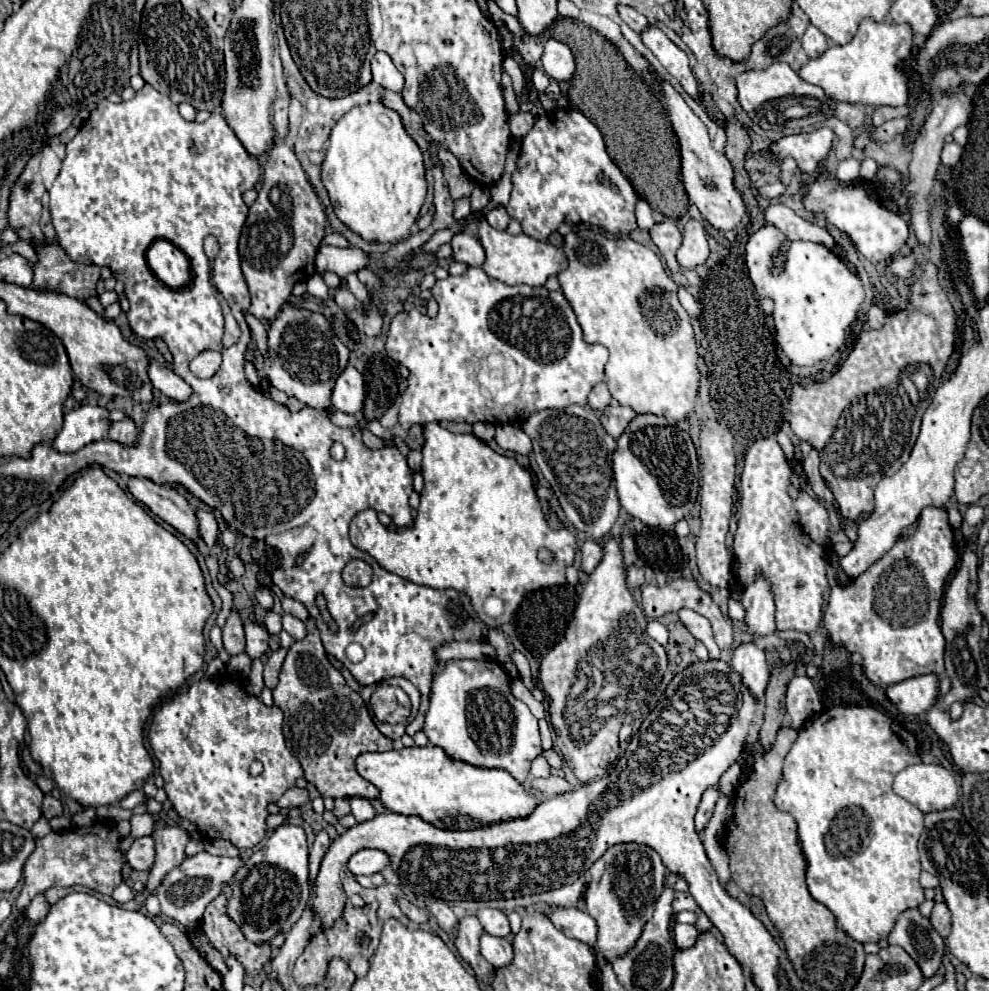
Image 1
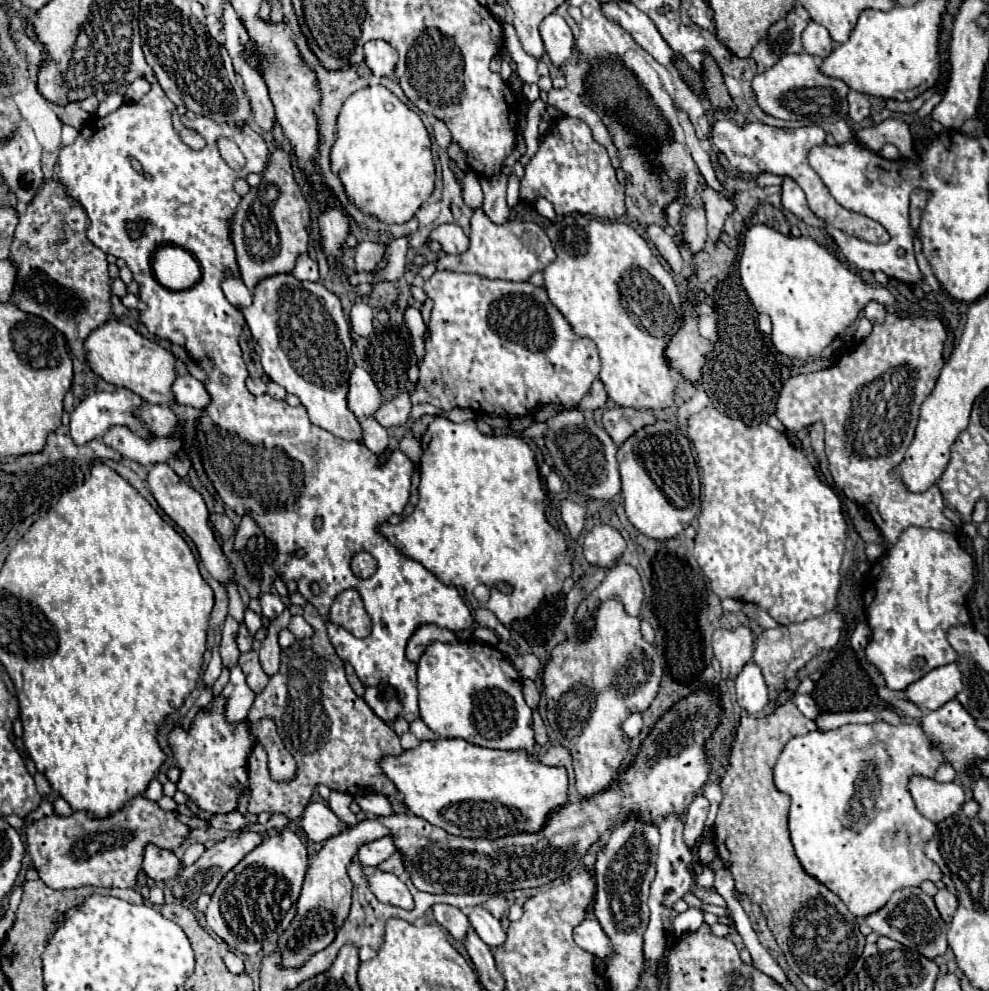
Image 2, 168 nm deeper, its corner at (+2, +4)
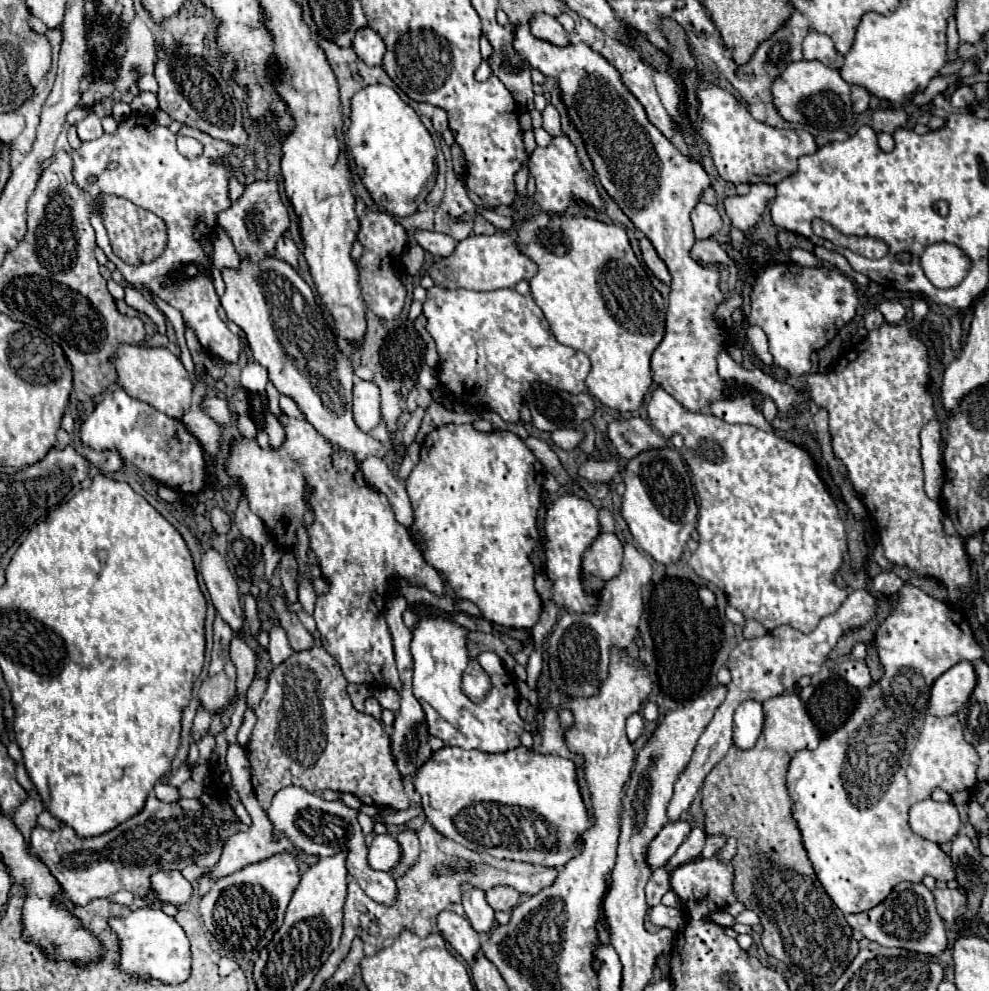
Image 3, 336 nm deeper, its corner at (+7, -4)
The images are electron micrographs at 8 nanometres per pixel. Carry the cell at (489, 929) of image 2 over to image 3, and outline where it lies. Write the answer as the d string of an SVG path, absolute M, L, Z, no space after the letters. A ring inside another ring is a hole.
M462 883L460 889L462 889L462 905L472 927L478 933L488 933L494 925L494 909L488 905L484 891L472 883Z

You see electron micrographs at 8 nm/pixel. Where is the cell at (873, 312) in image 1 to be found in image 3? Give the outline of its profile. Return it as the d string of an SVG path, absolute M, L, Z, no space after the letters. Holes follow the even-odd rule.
M872 309L872 311L864 317L864 323L866 323L866 329L868 329L868 331L878 329L878 327L884 323L884 315L882 315L878 309Z

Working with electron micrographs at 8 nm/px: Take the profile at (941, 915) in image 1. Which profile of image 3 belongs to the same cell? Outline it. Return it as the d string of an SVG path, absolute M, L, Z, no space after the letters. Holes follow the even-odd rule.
M934 889L932 891L936 897L936 907L938 907L938 915L946 921L946 923L954 923L954 919L962 917L966 913L966 893L958 891L958 889Z

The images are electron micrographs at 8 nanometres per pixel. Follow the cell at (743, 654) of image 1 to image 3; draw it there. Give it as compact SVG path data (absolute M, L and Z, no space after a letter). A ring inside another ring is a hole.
M756 701L742 703L734 713L734 745L752 749L762 733L762 705Z

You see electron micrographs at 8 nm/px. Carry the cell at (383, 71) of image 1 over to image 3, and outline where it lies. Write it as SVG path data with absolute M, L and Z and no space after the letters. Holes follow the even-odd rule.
M362 27L356 31L356 37L352 41L352 47L358 51L358 57L364 63L370 63L370 67L374 65L382 65L382 57L384 57L384 41L378 35L378 31L374 31L372 27Z

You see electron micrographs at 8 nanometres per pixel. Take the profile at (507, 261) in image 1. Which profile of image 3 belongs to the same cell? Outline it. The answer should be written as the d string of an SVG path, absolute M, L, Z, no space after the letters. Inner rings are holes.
M514 233L494 235L470 235L460 241L452 255L436 261L430 269L430 277L436 285L446 289L474 289L474 291L496 291L502 287L514 287L518 281L530 281L536 275L536 265L518 251Z

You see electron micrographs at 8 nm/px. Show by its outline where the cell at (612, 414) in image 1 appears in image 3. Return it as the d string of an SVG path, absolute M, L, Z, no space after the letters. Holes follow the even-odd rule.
M640 417L632 419L616 419L608 425L606 435L616 449L616 453L628 461L634 455L650 449L664 449L666 441L662 435L658 435L648 421Z

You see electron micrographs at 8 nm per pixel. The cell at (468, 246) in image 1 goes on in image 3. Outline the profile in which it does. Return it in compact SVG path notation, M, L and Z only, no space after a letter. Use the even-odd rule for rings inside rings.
M416 231L414 233L414 241L428 253L432 255L440 255L440 257L446 257L454 251L456 247L456 241L450 239L448 235L442 235L442 233L436 233L436 231Z

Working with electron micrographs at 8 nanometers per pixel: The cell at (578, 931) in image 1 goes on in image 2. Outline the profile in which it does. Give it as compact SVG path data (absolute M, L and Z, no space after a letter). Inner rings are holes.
M585 917L585 919L575 927L573 939L575 939L575 943L577 943L581 949L593 953L595 957L599 957L599 959L603 959L603 961L611 955L609 939L607 939L607 935L603 933L599 921L593 919L593 917Z

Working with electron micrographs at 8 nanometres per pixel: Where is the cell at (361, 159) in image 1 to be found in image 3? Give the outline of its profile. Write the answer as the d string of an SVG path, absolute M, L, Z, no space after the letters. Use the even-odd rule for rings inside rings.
M368 85L354 95L346 145L374 201L384 201L390 215L412 215L434 187L438 175L434 139L418 113L388 85Z

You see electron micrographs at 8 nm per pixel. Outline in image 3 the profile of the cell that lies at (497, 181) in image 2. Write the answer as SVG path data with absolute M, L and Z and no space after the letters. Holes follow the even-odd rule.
M476 217L476 221L474 221L474 233L476 235L494 235L496 227L492 223L488 223L484 217Z

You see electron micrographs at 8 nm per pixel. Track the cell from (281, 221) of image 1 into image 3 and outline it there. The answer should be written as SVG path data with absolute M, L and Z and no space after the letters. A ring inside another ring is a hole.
M254 181L246 185L244 195L234 201L228 209L220 211L216 215L218 225L226 227L230 231L230 237L234 239L234 247L238 247L238 255L250 255L250 259L262 259L262 255L276 255L274 243L284 235L284 231L290 227L290 215L284 207L276 181Z

